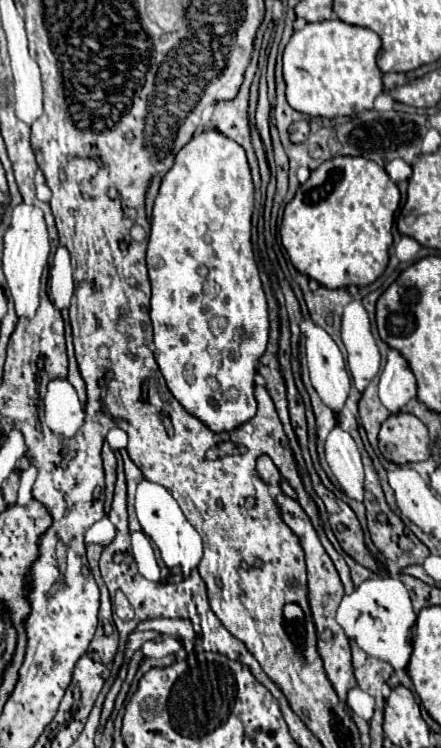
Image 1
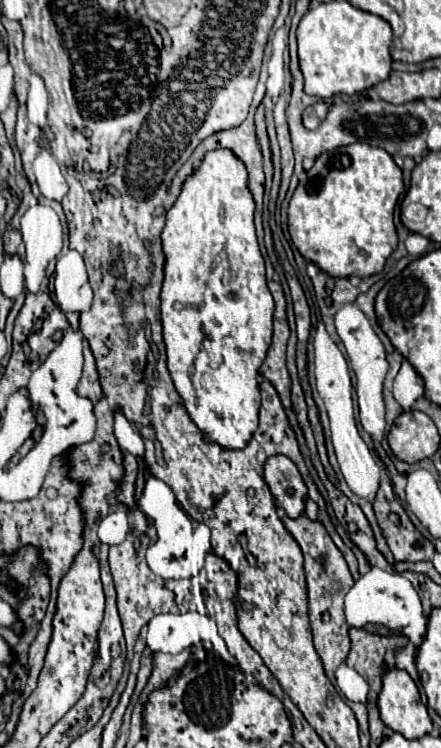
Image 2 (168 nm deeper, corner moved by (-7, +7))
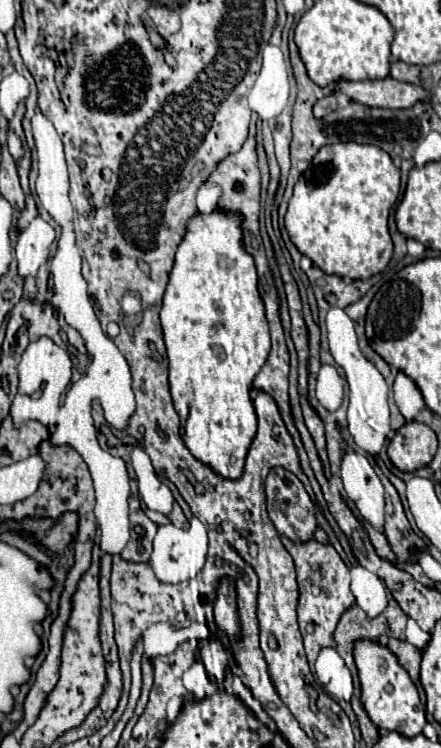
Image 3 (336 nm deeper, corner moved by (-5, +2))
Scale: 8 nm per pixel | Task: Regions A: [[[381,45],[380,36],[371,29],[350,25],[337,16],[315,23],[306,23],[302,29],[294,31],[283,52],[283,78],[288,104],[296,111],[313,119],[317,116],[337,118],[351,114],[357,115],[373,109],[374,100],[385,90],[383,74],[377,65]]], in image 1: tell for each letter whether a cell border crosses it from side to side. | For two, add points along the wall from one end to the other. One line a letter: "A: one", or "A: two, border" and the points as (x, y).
A: one

